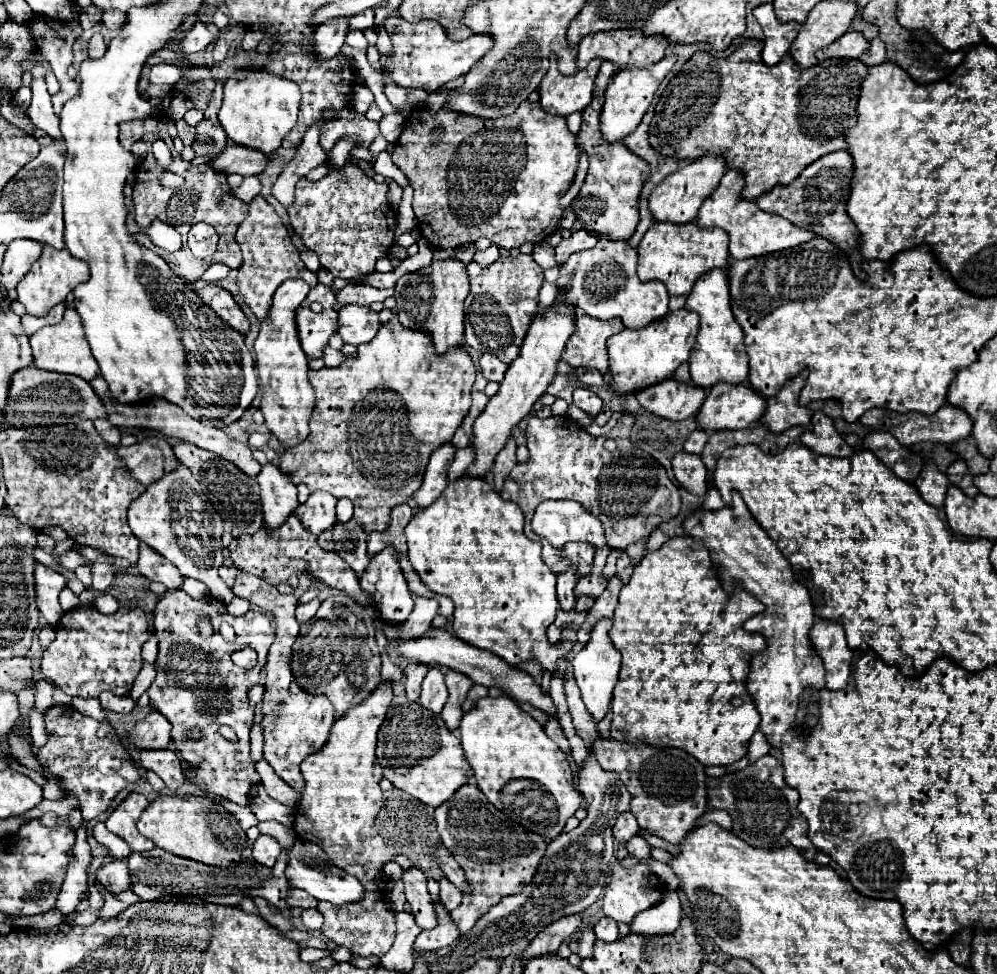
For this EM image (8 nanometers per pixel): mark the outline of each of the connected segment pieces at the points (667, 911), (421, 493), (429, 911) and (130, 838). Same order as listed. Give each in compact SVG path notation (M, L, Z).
M665 889L663 900L659 904L635 916L635 922L631 922L631 930L645 936L673 932L679 926L681 914L682 908L677 892Z
M451 444L441 446L439 450L435 450L431 454L427 472L423 476L423 484L413 494L413 502L415 502L417 508L431 506L431 502L435 502L435 498L439 498L439 494L445 490L445 486L447 486L447 470L449 470L453 458L455 458L455 448Z
M411 868L403 872L403 884L405 884L405 896L407 902L411 904L411 914L415 916L415 922L421 930L431 930L435 928L437 922L437 912L431 902L429 890L427 890L427 876L419 868Z
M133 792L113 810L113 814L105 822L107 828L119 838L123 838L133 852L145 852L155 848L155 844L149 838L141 836L137 830L137 820L141 818L147 806L149 806L149 800L143 794Z

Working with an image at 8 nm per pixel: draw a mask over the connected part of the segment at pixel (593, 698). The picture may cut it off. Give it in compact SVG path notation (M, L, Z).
M611 620L599 622L599 626L595 626L595 632L591 632L591 642L585 644L585 648L579 654L575 654L575 658L571 660L573 678L575 678L575 682L581 690L581 698L585 702L585 708L593 716L595 722L601 722L611 708L613 688L615 688L615 682L617 682L619 666L621 666L619 652L615 650L615 646L611 646L611 640L607 638L609 628L611 628Z

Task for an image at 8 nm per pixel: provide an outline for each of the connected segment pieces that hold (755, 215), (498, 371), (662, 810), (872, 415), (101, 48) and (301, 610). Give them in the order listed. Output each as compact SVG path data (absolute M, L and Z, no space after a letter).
M727 170L721 178L721 184L717 190L703 202L697 214L697 224L701 228L723 228L729 234L731 240L731 256L741 260L741 258L751 258L751 256L763 256L767 252L777 252L785 248L799 246L803 242L809 242L815 234L807 230L799 230L797 226L791 226L791 222L775 216L775 214L763 214L755 202L749 200L737 200L743 188L743 174L737 170Z
M485 352L481 358L479 358L479 370L481 374L489 380L489 382L501 382L505 372L507 372L507 364L503 364L495 354L491 352Z
M599 738L593 742L593 750L595 756L599 760L599 764L607 770L613 770L619 774L621 782L627 786L629 794L633 796L631 800L631 812L635 814L639 828L653 832L655 836L671 842L671 844L679 844L685 834L693 828L695 820L705 812L705 804L707 804L707 792L705 792L705 766L701 762L697 762L695 758L691 758L687 752L679 750L679 748L655 748L655 746L631 746L627 742L619 742L619 740L605 740Z
M945 404L943 408L939 408L939 412L931 414L931 416L923 416L923 414L895 414L891 410L881 410L881 408L873 408L869 412L865 412L859 422L863 426L869 426L871 430L883 430L893 434L901 446L913 446L917 442L941 442L941 444L951 444L957 442L961 438L967 438L971 434L973 422L969 420L969 416L949 404Z
M93 34L93 38L89 40L89 58L101 58L105 54L107 46L103 42L101 34Z
M313 598L311 602L307 602L307 604L299 604L297 606L297 612L295 612L295 618L297 618L297 622L307 622L307 620L311 620L313 616L315 616L315 612L317 612L317 608L319 608L319 604L321 604L321 600L319 598Z

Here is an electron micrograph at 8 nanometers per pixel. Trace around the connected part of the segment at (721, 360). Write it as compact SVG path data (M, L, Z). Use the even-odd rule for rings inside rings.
M711 270L711 274L703 274L703 278L699 278L699 282L695 284L695 290L689 294L685 308L701 316L701 328L689 358L691 384L695 384L697 388L711 388L717 382L745 384L749 376L749 358L743 344L743 330L731 314L727 294L727 272Z

